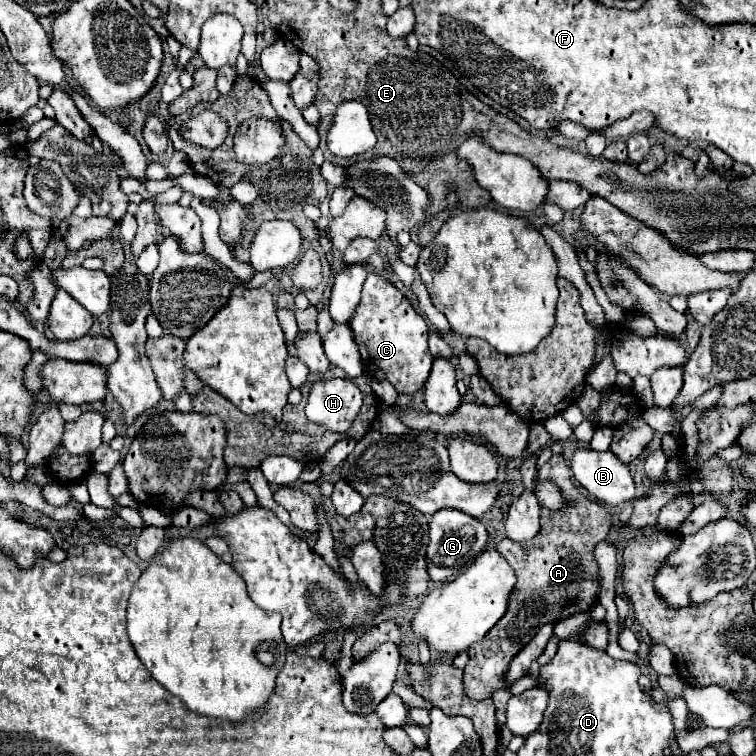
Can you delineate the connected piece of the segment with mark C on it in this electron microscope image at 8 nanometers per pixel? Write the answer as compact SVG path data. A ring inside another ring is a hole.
M368 273L350 329L360 347L366 375L378 381L388 379L398 393L412 395L424 387L434 363L434 357L428 351L428 327L410 301L390 281Z

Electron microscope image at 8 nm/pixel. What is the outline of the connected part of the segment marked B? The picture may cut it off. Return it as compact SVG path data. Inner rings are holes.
M576 449L572 457L574 479L598 501L608 507L618 507L632 501L636 485L624 463L612 451L596 453L592 449Z

